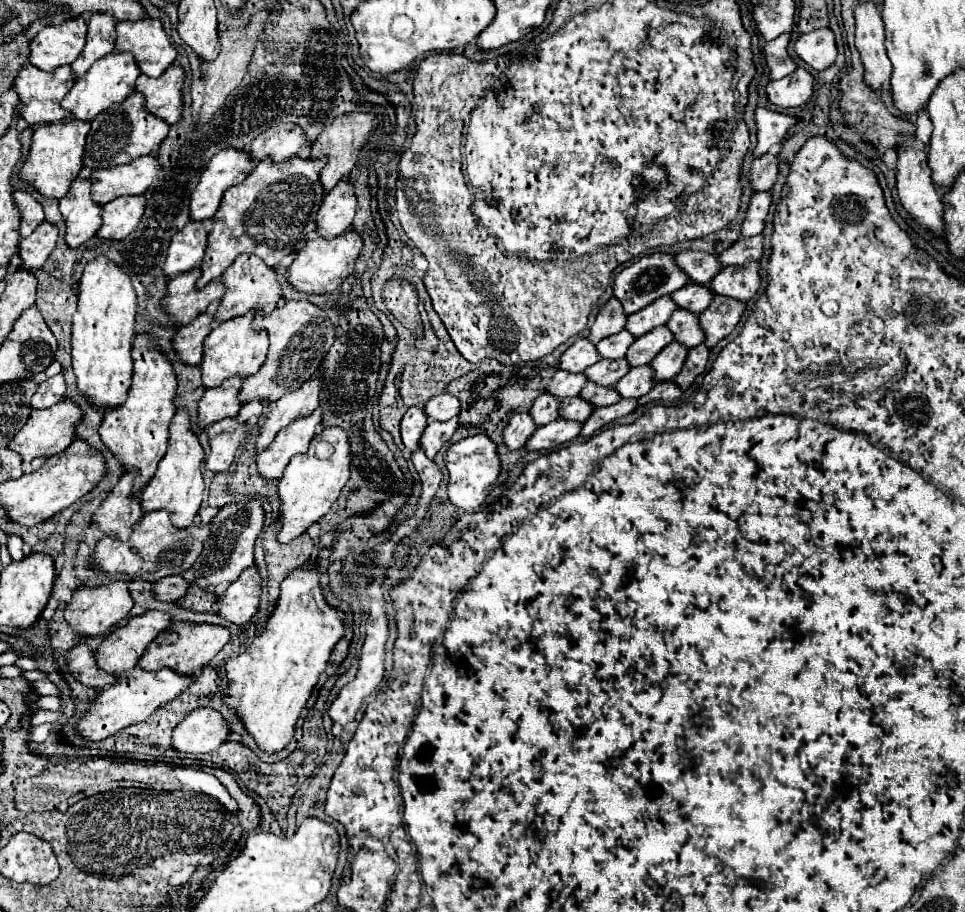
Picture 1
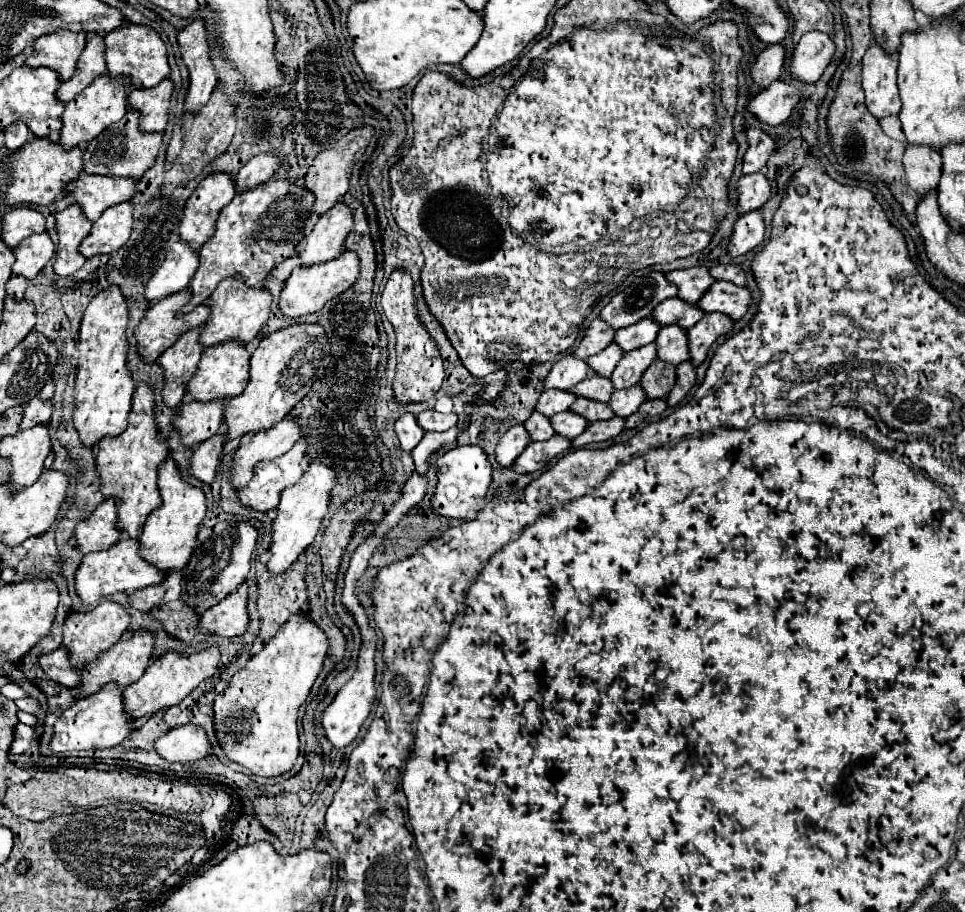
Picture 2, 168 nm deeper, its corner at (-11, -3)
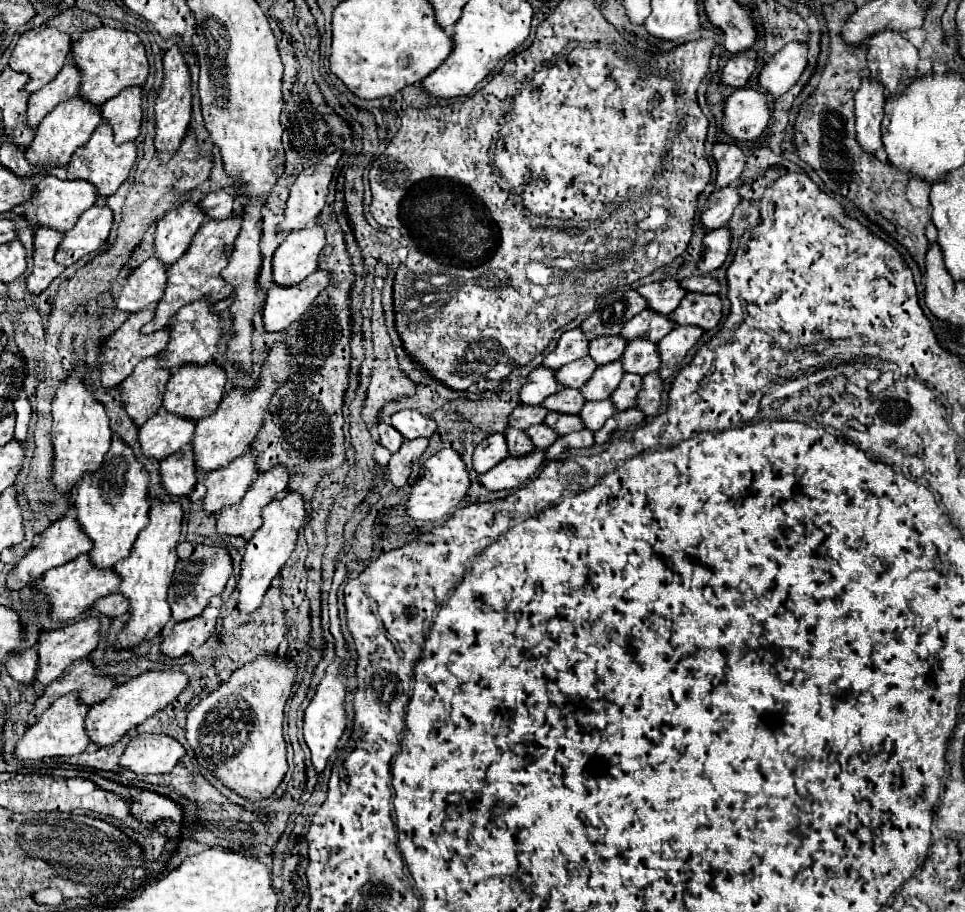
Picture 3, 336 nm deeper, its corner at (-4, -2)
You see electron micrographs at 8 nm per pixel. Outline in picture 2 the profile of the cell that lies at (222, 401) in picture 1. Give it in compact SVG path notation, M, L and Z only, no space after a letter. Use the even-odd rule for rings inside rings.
M226 399L190 401L184 407L180 407L180 413L176 417L176 427L182 433L182 443L188 447L194 447L194 445L210 439L216 433L224 433L224 403L226 403Z

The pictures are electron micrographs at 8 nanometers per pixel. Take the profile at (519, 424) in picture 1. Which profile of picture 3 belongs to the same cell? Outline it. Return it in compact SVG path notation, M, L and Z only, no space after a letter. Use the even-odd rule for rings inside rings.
M491 434L481 444L477 444L473 452L473 470L477 474L485 474L497 462L507 458L507 442L503 434Z

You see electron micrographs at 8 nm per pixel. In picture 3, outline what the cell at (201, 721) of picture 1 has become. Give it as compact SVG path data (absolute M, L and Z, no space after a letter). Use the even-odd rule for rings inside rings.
M135 734L119 758L119 766L133 774L165 774L175 768L185 748L165 734Z

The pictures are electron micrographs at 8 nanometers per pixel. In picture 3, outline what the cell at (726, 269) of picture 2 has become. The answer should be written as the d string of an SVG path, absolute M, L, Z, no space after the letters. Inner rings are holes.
M693 276L679 280L679 286L685 292L697 292L697 294L717 294L719 292L719 282L713 276Z

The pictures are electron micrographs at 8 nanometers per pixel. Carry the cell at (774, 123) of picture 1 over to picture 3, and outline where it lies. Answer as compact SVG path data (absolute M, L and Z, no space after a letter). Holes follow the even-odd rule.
M715 144L711 154L717 164L715 188L725 188L735 182L745 168L745 152L737 144Z

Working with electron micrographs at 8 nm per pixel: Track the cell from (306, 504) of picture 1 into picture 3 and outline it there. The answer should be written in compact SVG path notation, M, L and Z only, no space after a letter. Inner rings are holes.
M285 492L281 500L273 500L267 504L261 512L263 524L253 534L253 538L247 542L243 554L241 554L241 574L237 580L237 604L235 608L243 614L255 612L261 606L261 600L271 584L271 580L279 574L281 566L291 556L295 542L297 542L297 530L305 524L305 508L303 508L303 496Z

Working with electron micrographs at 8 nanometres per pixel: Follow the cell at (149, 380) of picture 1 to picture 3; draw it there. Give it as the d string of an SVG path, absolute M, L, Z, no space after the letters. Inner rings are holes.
M113 436L111 448L105 454L101 468L95 474L83 476L83 480L77 484L77 494L73 496L81 532L85 532L85 536L89 536L89 540L93 542L93 550L89 552L93 566L109 570L113 568L113 564L129 556L137 534L149 520L147 484L147 470L137 462L131 448L123 440Z

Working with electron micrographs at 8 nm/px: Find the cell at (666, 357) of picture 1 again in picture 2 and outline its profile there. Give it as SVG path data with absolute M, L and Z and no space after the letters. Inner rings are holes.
M654 361L644 377L640 379L640 385L644 387L644 391L648 393L650 399L664 399L668 397L670 389L676 385L676 367L678 365L668 365L666 361Z

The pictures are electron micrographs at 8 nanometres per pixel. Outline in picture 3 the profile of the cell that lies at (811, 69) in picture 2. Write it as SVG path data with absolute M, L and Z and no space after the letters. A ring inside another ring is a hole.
M805 42L787 44L783 50L767 58L763 70L757 76L757 82L767 94L777 98L797 82L805 66L807 66L807 44Z

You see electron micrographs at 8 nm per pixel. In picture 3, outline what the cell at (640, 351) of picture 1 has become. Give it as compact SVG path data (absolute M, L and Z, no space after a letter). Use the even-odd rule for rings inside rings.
M611 362L605 366L599 366L597 372L593 372L589 384L581 386L581 394L585 396L585 402L593 402L593 400L607 400L613 390L617 388L617 384L623 378L623 368L621 362Z

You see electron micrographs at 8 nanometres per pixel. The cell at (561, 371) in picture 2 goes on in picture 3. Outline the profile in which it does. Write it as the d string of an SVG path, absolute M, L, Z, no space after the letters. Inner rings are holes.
M543 366L535 368L527 376L527 382L519 390L519 404L523 404L523 406L537 406L547 396L551 396L557 390L561 390L561 386L557 384L553 374L555 374L555 370L549 370L549 368L543 368Z

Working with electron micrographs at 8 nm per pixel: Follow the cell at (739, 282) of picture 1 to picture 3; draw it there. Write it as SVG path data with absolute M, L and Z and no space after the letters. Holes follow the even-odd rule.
M687 294L669 318L677 326L699 326L701 330L711 330L721 320L721 300L719 296Z

